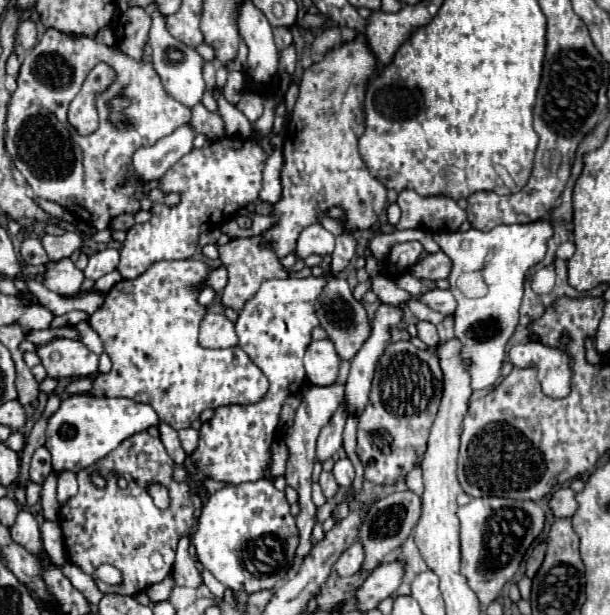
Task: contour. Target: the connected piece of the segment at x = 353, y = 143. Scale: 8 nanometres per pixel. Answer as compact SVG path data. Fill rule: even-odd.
M359 33L353 41L343 43L341 47L331 49L319 63L313 63L299 83L299 97L295 103L295 109L289 117L285 143L283 143L283 155L285 163L281 169L281 185L283 185L283 197L279 203L275 203L275 217L279 219L279 225L269 229L265 233L267 239L273 239L275 253L279 257L287 255L295 249L295 241L299 233L313 225L317 221L317 215L325 215L329 207L337 205L345 209L345 227L355 229L367 229L371 227L379 213L383 211L387 203L387 189L369 173L363 157L359 155L359 137L365 131L365 87L369 77L375 71L375 57L367 47L365 35Z

